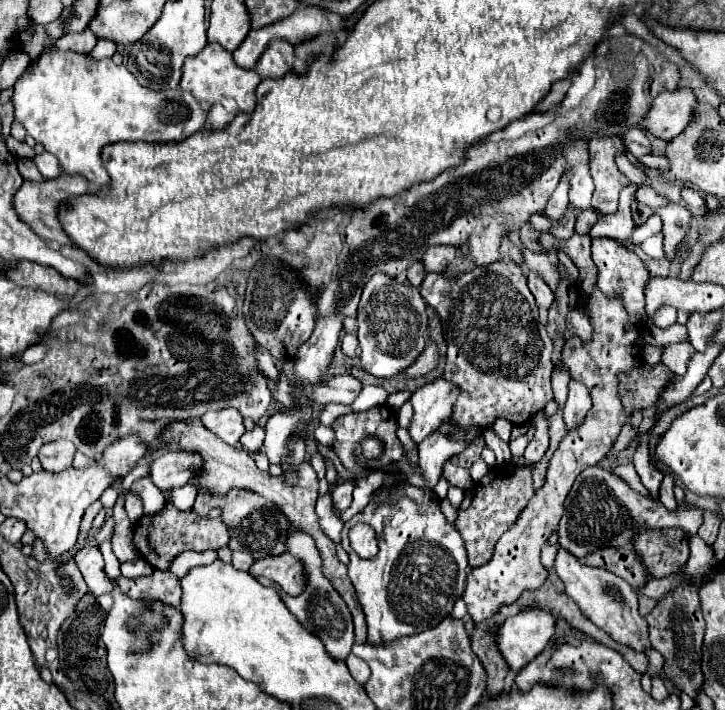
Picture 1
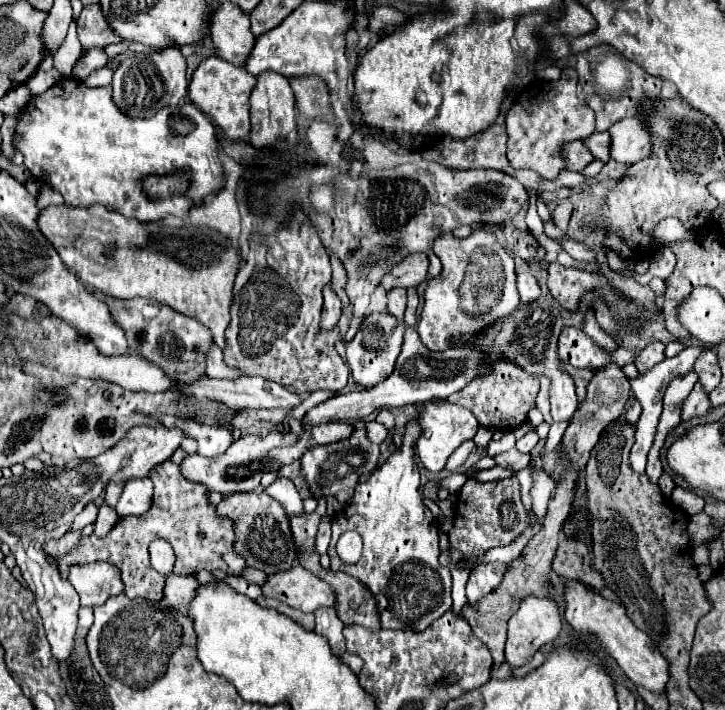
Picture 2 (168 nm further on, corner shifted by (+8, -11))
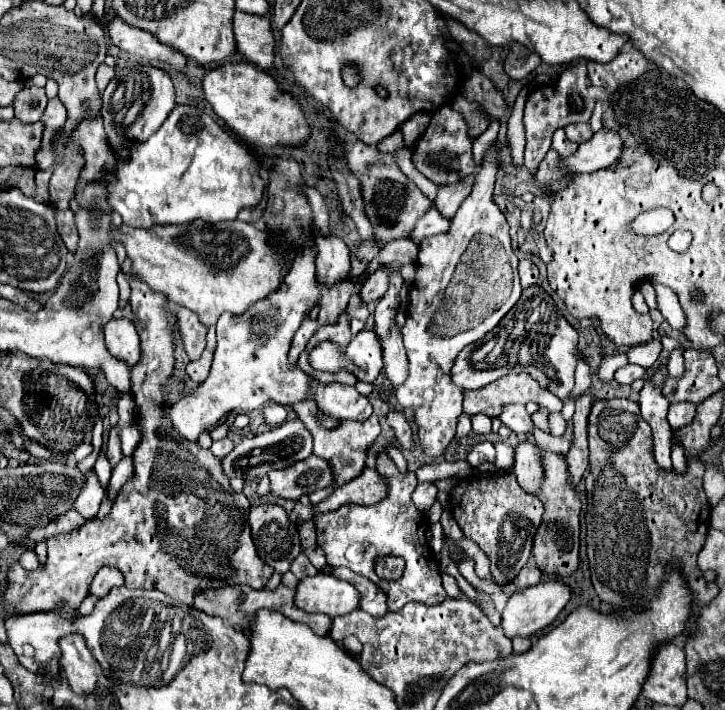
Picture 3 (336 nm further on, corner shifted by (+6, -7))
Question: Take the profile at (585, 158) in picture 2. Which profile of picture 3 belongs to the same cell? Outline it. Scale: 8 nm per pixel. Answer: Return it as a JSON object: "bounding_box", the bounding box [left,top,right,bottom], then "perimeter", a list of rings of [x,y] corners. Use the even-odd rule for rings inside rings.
{"bounding_box":[552,129,578,155],"perimeter":[[[558,129],[554,133],[554,139],[552,139],[552,149],[556,149],[560,155],[570,155],[578,149],[578,143],[570,143],[566,137],[564,137],[564,131]]]}

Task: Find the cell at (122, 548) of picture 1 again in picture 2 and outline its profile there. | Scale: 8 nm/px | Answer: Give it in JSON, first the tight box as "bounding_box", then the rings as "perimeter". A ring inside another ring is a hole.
{"bounding_box":[104,483,122,509],"perimeter":[[[112,483],[112,485],[106,487],[104,501],[106,501],[112,509],[116,509],[116,503],[118,503],[118,499],[120,499],[120,493],[122,493],[122,483]]]}

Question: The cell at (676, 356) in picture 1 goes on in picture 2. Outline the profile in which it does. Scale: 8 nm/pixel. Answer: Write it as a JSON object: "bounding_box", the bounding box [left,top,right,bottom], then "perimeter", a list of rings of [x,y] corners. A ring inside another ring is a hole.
{"bounding_box":[636,343,666,373],"perimeter":[[[650,343],[648,347],[642,349],[640,353],[640,359],[636,359],[636,367],[640,373],[648,373],[654,365],[662,363],[666,357],[664,357],[664,343]]]}

